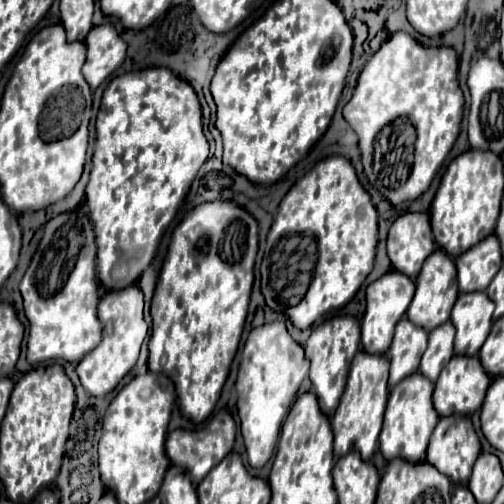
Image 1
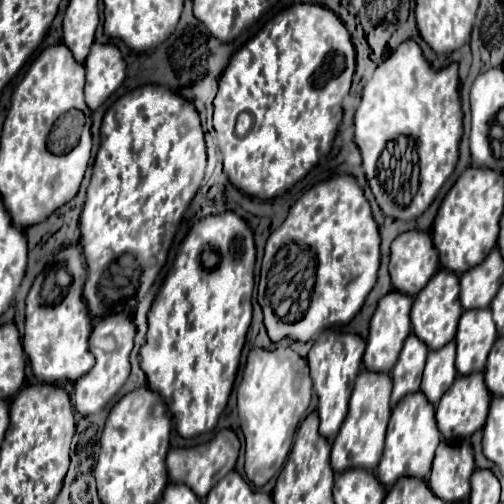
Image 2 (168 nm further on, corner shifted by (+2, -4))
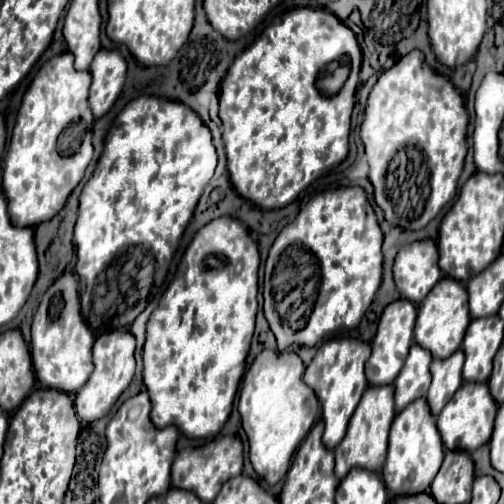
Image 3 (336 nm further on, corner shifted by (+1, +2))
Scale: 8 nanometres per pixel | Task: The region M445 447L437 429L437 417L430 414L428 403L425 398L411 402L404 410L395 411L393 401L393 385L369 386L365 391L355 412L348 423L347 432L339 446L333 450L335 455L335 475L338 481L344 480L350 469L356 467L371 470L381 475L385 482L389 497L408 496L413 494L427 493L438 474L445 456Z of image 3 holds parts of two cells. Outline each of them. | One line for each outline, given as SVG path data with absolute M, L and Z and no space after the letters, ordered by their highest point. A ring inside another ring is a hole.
M393 385L369 386L364 391L364 395L348 423L344 439L333 450L335 455L335 475L338 481L344 480L349 470L356 467L381 473L387 458L389 432L396 415L395 401L393 401Z
M425 398L411 402L411 405L397 413L389 432L387 458L380 473L389 497L427 493L441 468L445 451L437 429L437 417L430 414Z

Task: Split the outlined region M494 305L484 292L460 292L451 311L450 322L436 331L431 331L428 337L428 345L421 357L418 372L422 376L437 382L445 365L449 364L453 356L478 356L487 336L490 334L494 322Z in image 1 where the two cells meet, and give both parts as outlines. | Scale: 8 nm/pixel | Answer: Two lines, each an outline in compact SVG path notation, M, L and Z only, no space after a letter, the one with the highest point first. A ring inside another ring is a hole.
M460 292L451 311L450 322L456 328L454 340L455 355L478 356L494 322L494 305L484 292Z
M452 322L437 327L436 331L429 333L427 349L421 357L418 372L431 382L437 382L445 365L449 364L453 356L456 356L455 336L456 328Z

